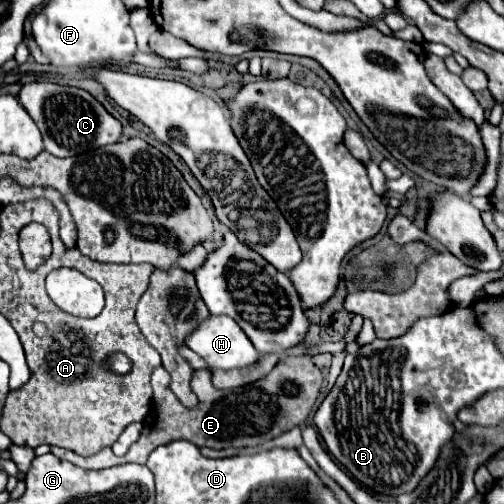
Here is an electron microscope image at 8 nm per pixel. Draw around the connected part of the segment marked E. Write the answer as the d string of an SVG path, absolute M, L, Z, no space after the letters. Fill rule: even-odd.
M178 345L178 353L188 361L188 365L196 371L192 377L192 391L198 397L198 405L194 409L184 407L174 393L168 387L168 373L164 367L156 367L150 377L150 385L154 391L154 403L152 403L152 413L144 421L142 435L138 437L136 443L130 445L128 453L122 457L116 457L110 449L100 449L100 453L92 457L80 457L68 449L52 447L50 451L60 457L68 459L74 465L80 465L84 469L106 469L106 467L116 467L124 463L140 463L144 465L148 455L164 443L176 441L176 439L186 439L198 447L212 447L212 449L226 449L226 447L254 447L262 441L274 439L282 435L284 431L302 425L312 411L320 385L322 385L322 373L320 369L312 363L310 357L292 357L284 355L276 369L268 373L268 377L262 377L260 381L254 381L250 385L238 387L238 389L214 389L210 381L210 371L204 369L204 359L196 355L192 349L186 345Z

